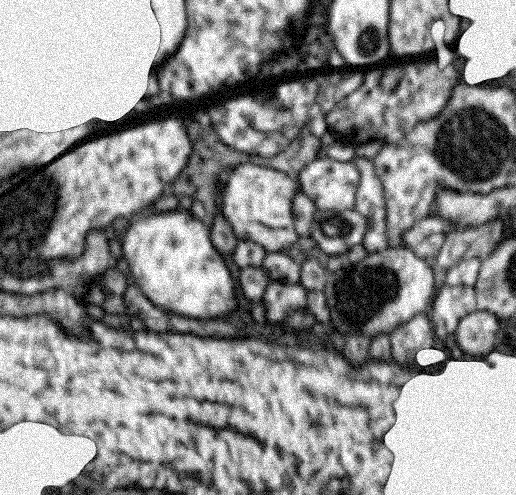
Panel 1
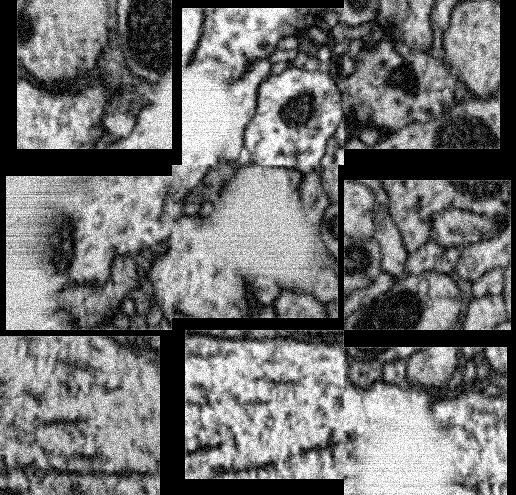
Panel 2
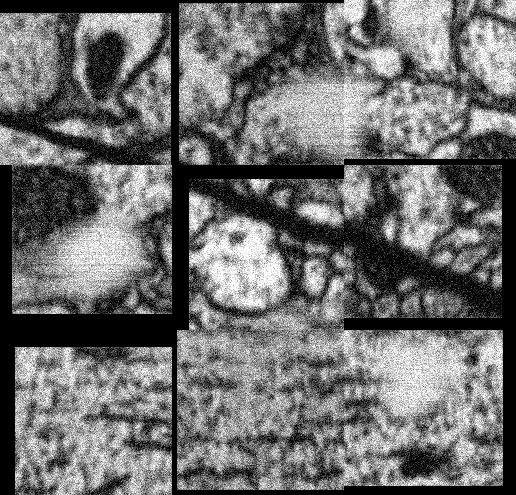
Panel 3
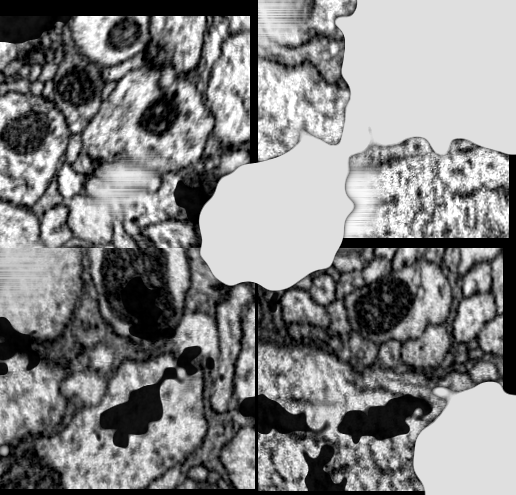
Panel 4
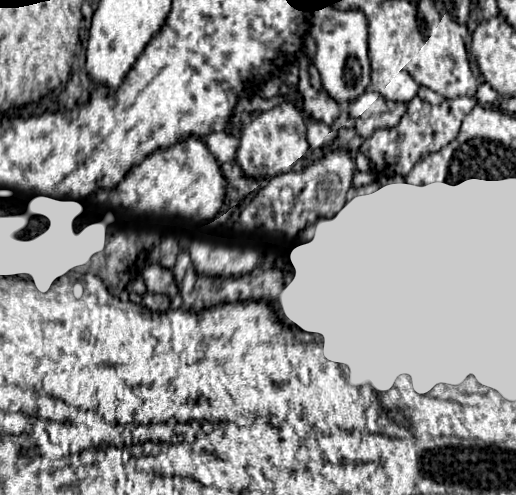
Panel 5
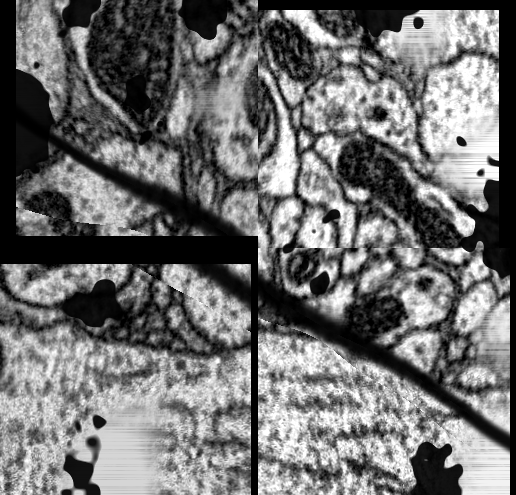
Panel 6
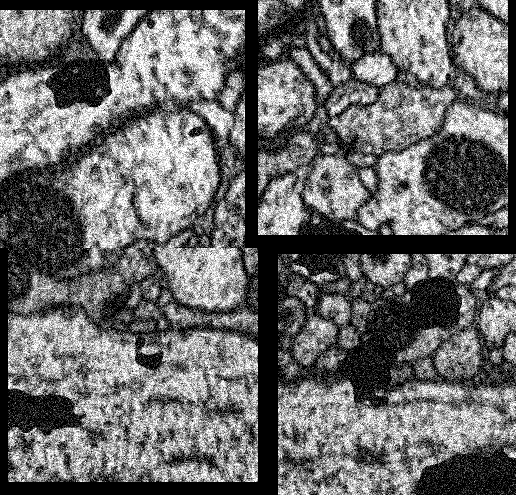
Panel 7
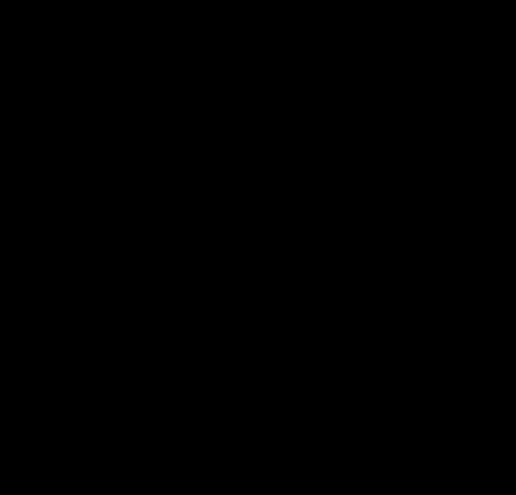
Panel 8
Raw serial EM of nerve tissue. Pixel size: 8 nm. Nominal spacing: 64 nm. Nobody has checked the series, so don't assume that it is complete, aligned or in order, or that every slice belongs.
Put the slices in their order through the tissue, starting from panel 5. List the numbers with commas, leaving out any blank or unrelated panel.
5, 7, 3, 1, 2, 4, 6

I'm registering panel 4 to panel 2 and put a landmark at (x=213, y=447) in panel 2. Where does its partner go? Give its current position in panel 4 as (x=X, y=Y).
(x=448, y=199)

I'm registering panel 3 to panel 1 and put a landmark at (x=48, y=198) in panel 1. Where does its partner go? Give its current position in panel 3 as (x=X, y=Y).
(x=72, y=201)

